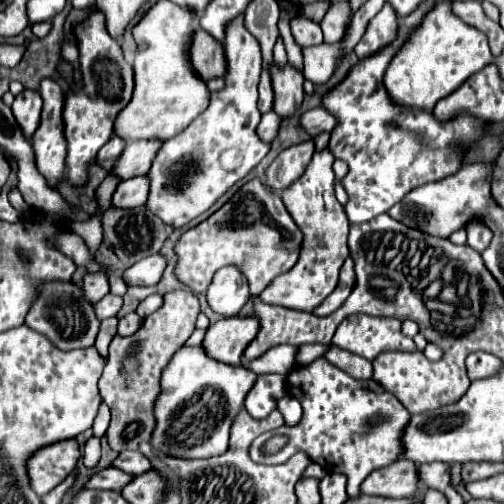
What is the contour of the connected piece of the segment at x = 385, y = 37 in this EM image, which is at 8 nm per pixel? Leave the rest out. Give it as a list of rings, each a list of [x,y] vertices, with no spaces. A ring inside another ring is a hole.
[[[386,2],[382,10],[370,20],[354,52],[358,54],[358,58],[366,58],[376,50],[384,48],[386,44],[390,44],[396,38],[396,32],[398,32],[398,14],[394,14],[394,8],[390,6],[390,2]]]

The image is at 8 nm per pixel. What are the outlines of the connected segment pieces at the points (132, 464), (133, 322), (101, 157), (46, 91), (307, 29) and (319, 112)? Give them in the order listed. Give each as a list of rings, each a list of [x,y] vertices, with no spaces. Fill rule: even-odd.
[[[130,450],[120,452],[118,458],[112,462],[112,466],[118,468],[118,470],[126,470],[126,472],[130,472],[130,474],[134,474],[134,476],[144,474],[144,472],[148,472],[148,470],[152,468],[150,462],[148,462],[148,458],[146,458],[144,454],[140,454],[140,452],[130,452]]]
[[[130,312],[130,314],[126,314],[124,318],[120,318],[120,322],[118,322],[118,334],[120,336],[130,336],[130,334],[134,334],[138,328],[140,328],[140,316],[136,314],[136,312]]]
[[[112,136],[112,140],[110,140],[106,146],[102,146],[102,150],[98,152],[96,162],[98,162],[104,170],[112,170],[112,166],[114,166],[116,160],[118,160],[118,156],[122,154],[122,150],[124,150],[122,138]]]
[[[46,78],[40,84],[40,94],[44,100],[44,108],[42,108],[40,126],[32,136],[32,146],[36,154],[36,166],[52,186],[56,180],[62,178],[64,162],[68,154],[68,146],[64,138],[64,122],[62,122],[64,92],[54,80]]]
[[[296,16],[290,22],[294,40],[298,42],[298,46],[312,46],[312,44],[322,44],[322,28],[318,22],[310,22],[308,18]]]
[[[312,108],[312,110],[308,110],[308,112],[304,112],[304,114],[300,116],[298,126],[300,126],[304,132],[308,132],[310,136],[316,136],[316,134],[320,134],[322,130],[332,132],[332,128],[336,126],[336,122],[334,122],[334,116],[328,114],[324,108]]]

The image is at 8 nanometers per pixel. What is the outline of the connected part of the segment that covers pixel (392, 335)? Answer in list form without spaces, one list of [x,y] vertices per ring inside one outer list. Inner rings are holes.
[[[366,314],[348,316],[338,326],[332,344],[366,360],[374,360],[382,352],[416,352],[412,338],[400,332],[396,318],[374,318]]]

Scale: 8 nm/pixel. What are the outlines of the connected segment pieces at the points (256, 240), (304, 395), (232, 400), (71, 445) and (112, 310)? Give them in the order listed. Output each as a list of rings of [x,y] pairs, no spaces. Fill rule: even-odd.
[[[252,178],[220,210],[178,238],[174,244],[178,256],[174,274],[192,292],[204,294],[220,268],[236,266],[248,280],[250,294],[260,296],[276,276],[288,272],[298,262],[300,246],[302,232],[290,218],[280,196],[272,196],[260,178]]]
[[[318,358],[312,364],[302,366],[302,368],[300,366],[294,368],[288,374],[286,382],[288,382],[288,394],[298,398],[304,408],[302,422],[298,422],[298,426],[284,424],[278,430],[260,434],[250,444],[250,458],[254,462],[276,466],[302,450],[314,462],[318,462],[326,472],[346,474],[348,496],[360,496],[360,484],[372,470],[392,464],[400,458],[400,452],[402,452],[400,436],[402,436],[402,428],[410,420],[410,414],[378,382],[354,380],[346,372],[336,368],[334,364],[326,362],[324,358]],[[372,420],[376,420],[376,424]],[[272,434],[286,434],[290,440],[280,452],[268,458],[262,458],[260,446]]]
[[[180,348],[162,372],[162,392],[154,404],[156,428],[152,448],[176,458],[212,458],[228,450],[230,426],[244,408],[244,398],[254,386],[256,374],[244,366],[228,366],[206,356],[202,348]]]
[[[76,438],[54,442],[50,446],[44,446],[42,450],[36,450],[26,460],[30,488],[38,496],[48,494],[54,486],[62,484],[68,478],[68,474],[76,468],[78,458],[80,446]]]
[[[106,294],[106,298],[102,298],[102,300],[98,300],[98,302],[94,304],[94,312],[98,314],[98,320],[102,322],[102,320],[106,320],[106,318],[116,316],[118,310],[120,310],[120,306],[122,306],[122,298],[120,298],[120,296]]]

